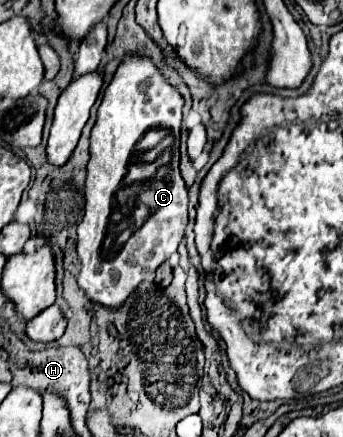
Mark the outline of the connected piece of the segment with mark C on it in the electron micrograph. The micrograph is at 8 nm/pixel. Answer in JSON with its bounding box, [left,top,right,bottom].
[78,54,188,310]

